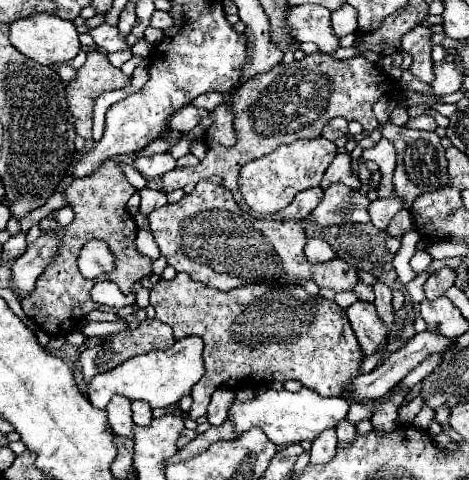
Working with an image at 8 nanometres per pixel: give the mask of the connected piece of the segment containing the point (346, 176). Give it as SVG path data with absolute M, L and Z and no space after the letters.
M338 154L334 158L334 162L328 166L328 170L326 170L326 174L324 174L322 182L320 182L320 188L326 190L328 186L332 186L336 182L344 182L350 188L360 188L358 176L354 176L352 170L350 170L350 156L348 154Z

